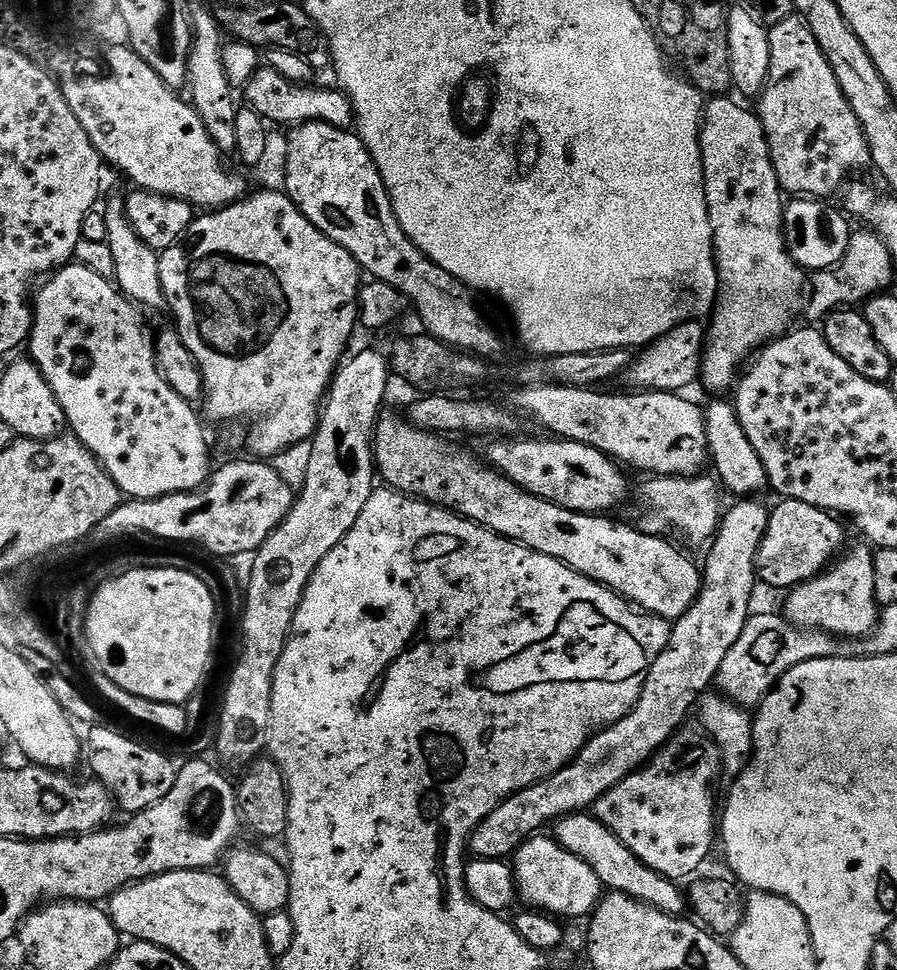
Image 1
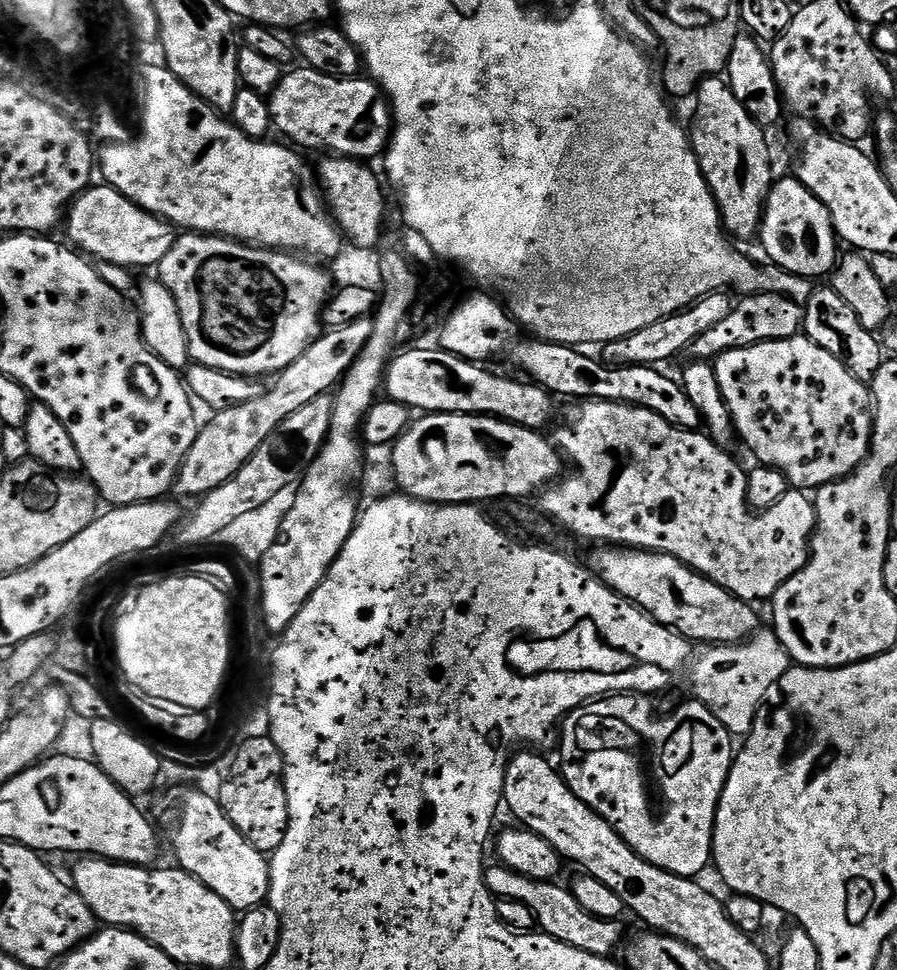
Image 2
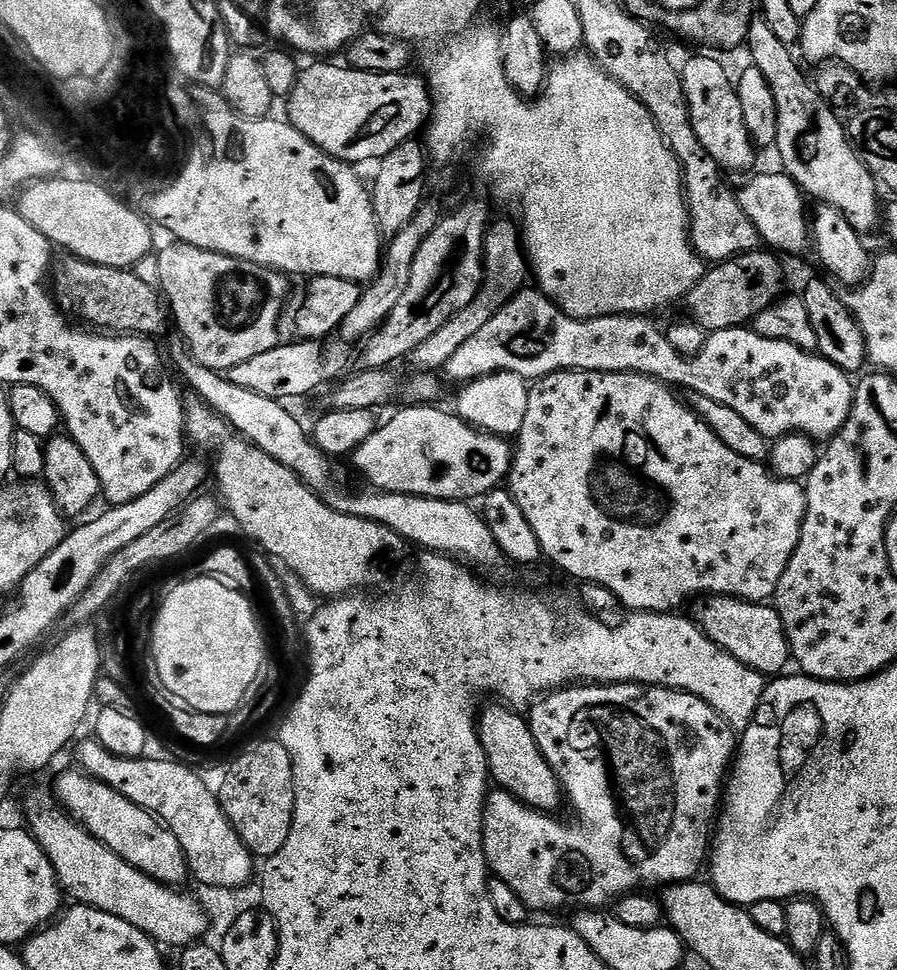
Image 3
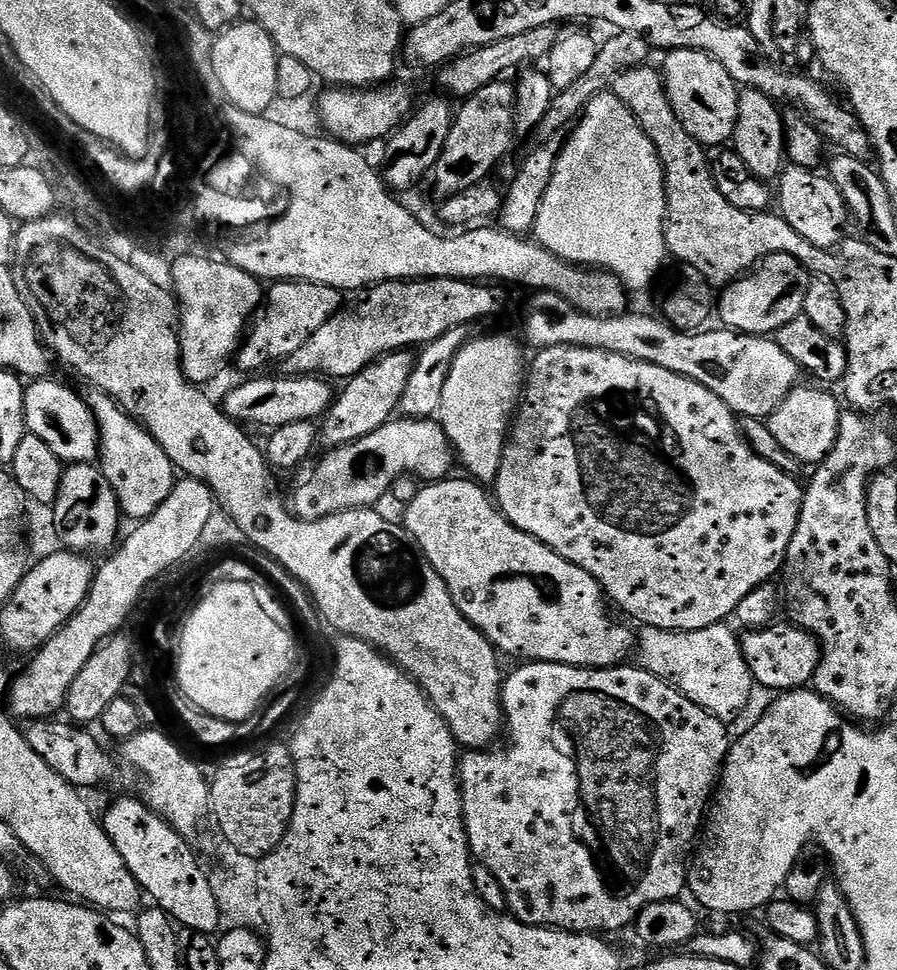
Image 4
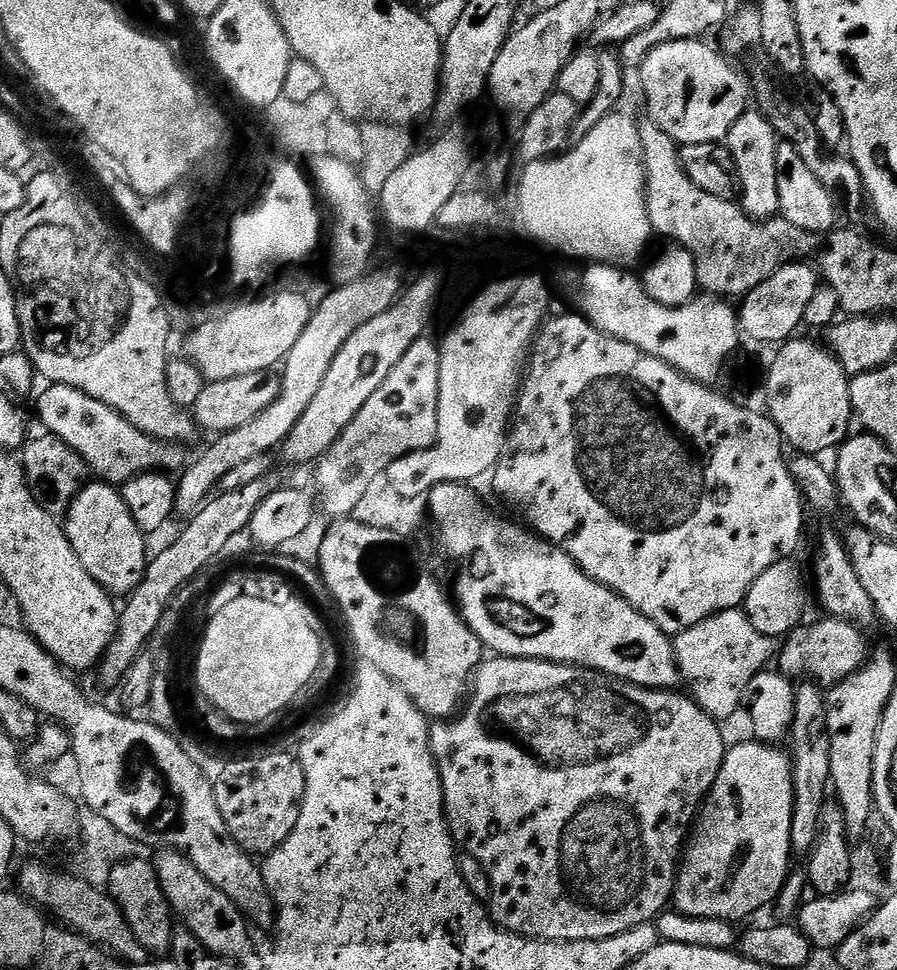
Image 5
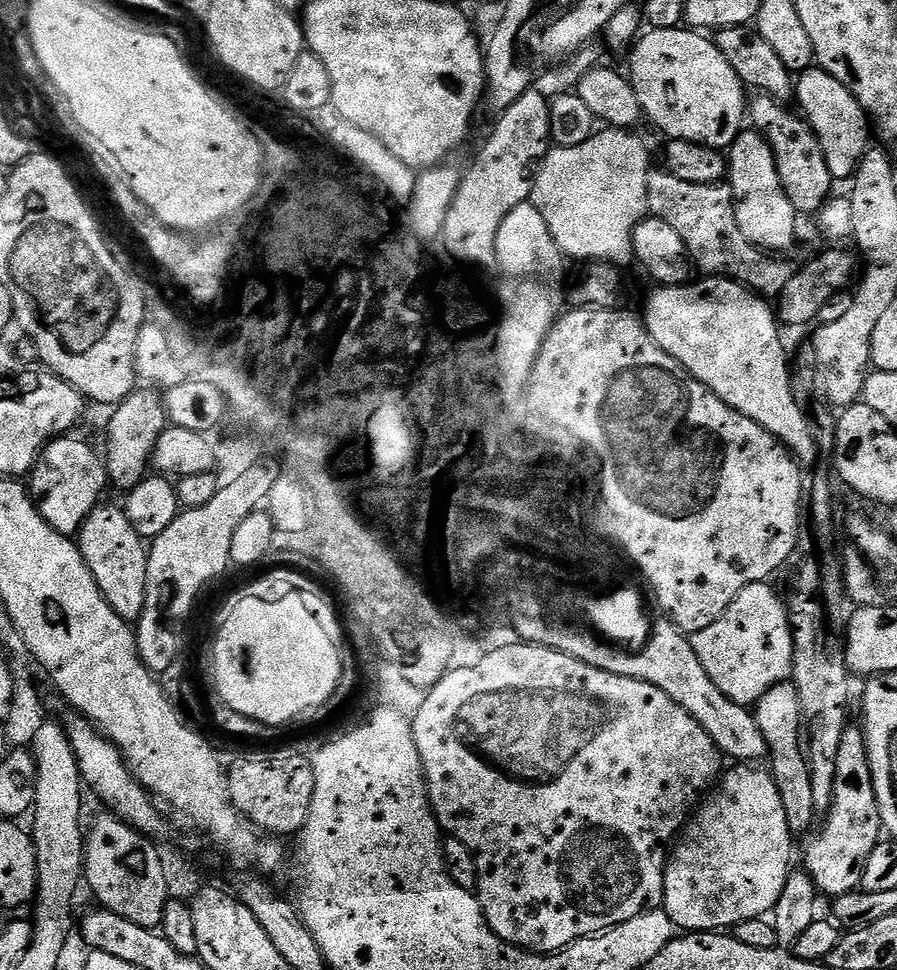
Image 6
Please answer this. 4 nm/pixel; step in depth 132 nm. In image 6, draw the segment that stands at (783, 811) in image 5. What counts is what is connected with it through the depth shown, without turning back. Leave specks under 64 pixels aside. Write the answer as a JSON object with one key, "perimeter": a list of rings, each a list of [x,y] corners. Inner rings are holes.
{"perimeter":[[[732,766],[727,772],[728,769],[719,777],[714,791],[707,797],[708,805],[706,800],[703,807],[687,821],[671,849],[668,863],[664,865],[662,908],[672,919],[673,925],[677,929],[684,928],[680,930],[685,933],[732,930],[747,920],[767,917],[778,902],[790,873],[790,835],[772,773],[760,769],[760,766]]]}

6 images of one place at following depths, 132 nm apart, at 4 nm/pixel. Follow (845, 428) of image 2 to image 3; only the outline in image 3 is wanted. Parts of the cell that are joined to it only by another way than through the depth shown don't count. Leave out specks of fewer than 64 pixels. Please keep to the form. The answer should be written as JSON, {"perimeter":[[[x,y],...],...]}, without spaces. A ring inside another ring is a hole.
{"perimeter":[[[528,291],[515,293],[478,334],[474,334],[455,350],[442,369],[445,377],[448,375],[452,380],[467,382],[495,372],[509,372],[518,374],[523,380],[535,382],[552,372],[633,372],[639,376],[653,376],[677,389],[684,388],[688,392],[706,394],[706,398],[714,398],[714,402],[730,406],[730,410],[742,414],[742,418],[746,418],[746,422],[750,422],[750,426],[754,426],[754,430],[758,430],[758,434],[762,434],[770,442],[793,434],[808,436],[814,442],[827,442],[840,433],[852,412],[854,380],[849,373],[816,352],[804,352],[798,346],[790,346],[790,342],[762,338],[751,327],[718,330],[709,335],[700,352],[695,352],[692,356],[680,356],[678,350],[670,346],[665,329],[659,328],[647,315],[575,320],[573,316],[566,315],[543,292]]]}

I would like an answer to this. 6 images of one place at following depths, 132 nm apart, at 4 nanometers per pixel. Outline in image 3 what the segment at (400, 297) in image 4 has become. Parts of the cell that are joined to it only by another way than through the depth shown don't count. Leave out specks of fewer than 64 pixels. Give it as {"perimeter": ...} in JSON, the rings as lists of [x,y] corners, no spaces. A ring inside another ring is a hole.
{"perimeter":[[[336,338],[329,339],[327,342],[300,340],[295,343],[277,342],[273,348],[266,350],[266,354],[254,354],[254,358],[246,358],[246,362],[238,362],[238,366],[228,369],[226,373],[228,380],[234,382],[234,386],[242,386],[242,390],[254,390],[254,394],[262,394],[262,398],[289,402],[288,400],[294,399],[295,396],[308,396],[315,388],[323,389],[325,386],[331,385],[349,371],[350,356],[348,360],[349,345],[347,343]]]}

